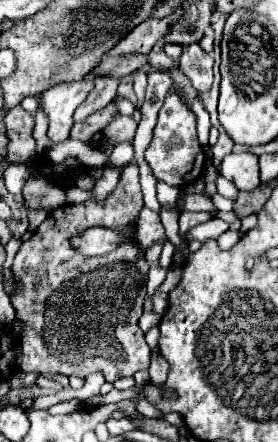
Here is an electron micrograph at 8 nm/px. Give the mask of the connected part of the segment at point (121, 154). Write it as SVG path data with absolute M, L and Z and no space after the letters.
M119 142L113 148L109 162L113 162L115 166L125 166L131 162L131 158L133 158L133 142Z

